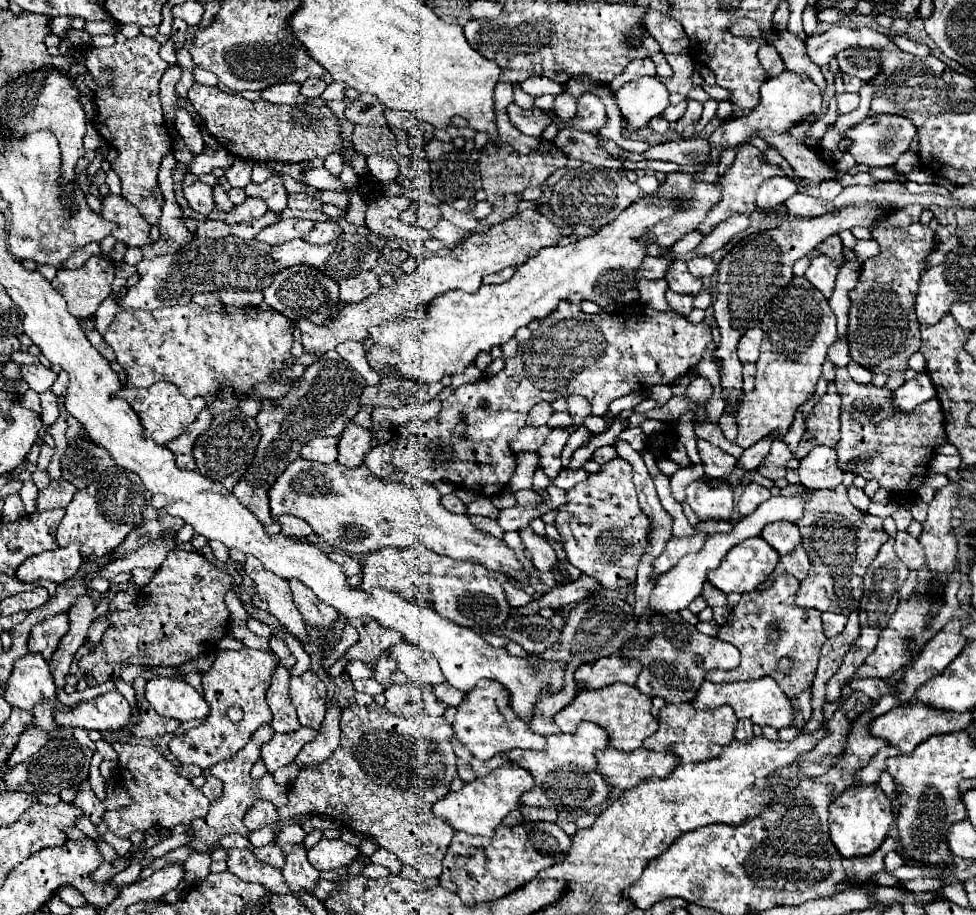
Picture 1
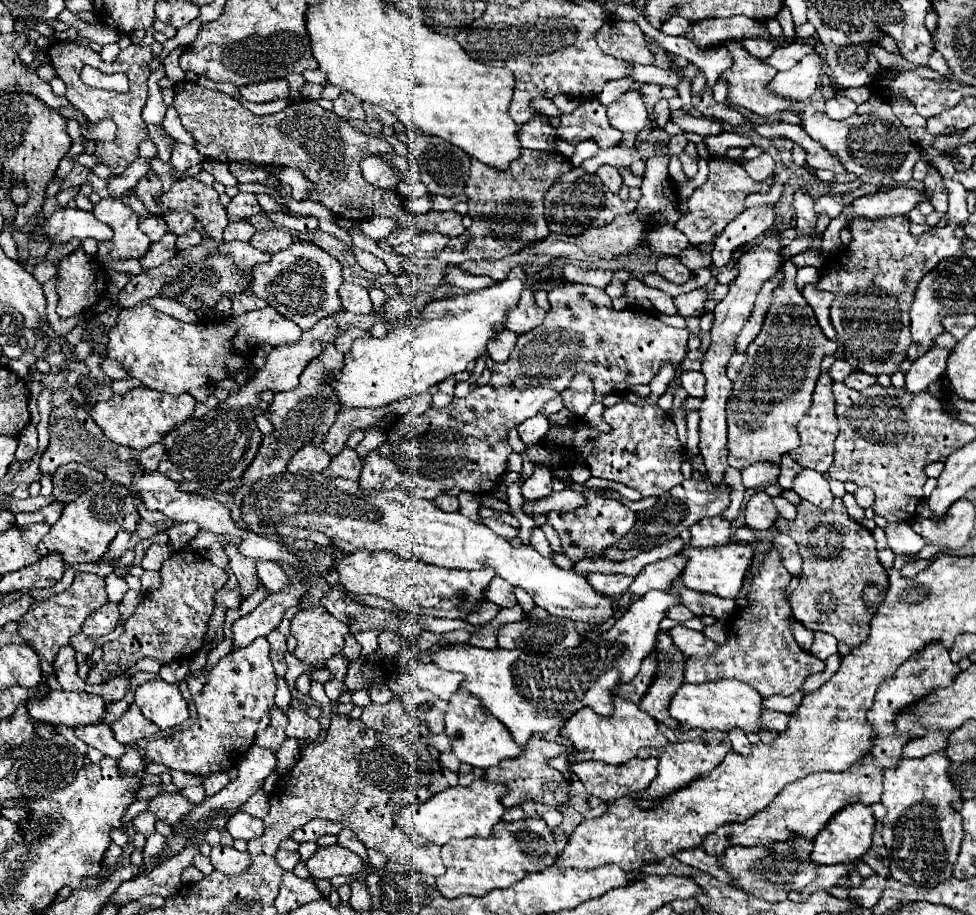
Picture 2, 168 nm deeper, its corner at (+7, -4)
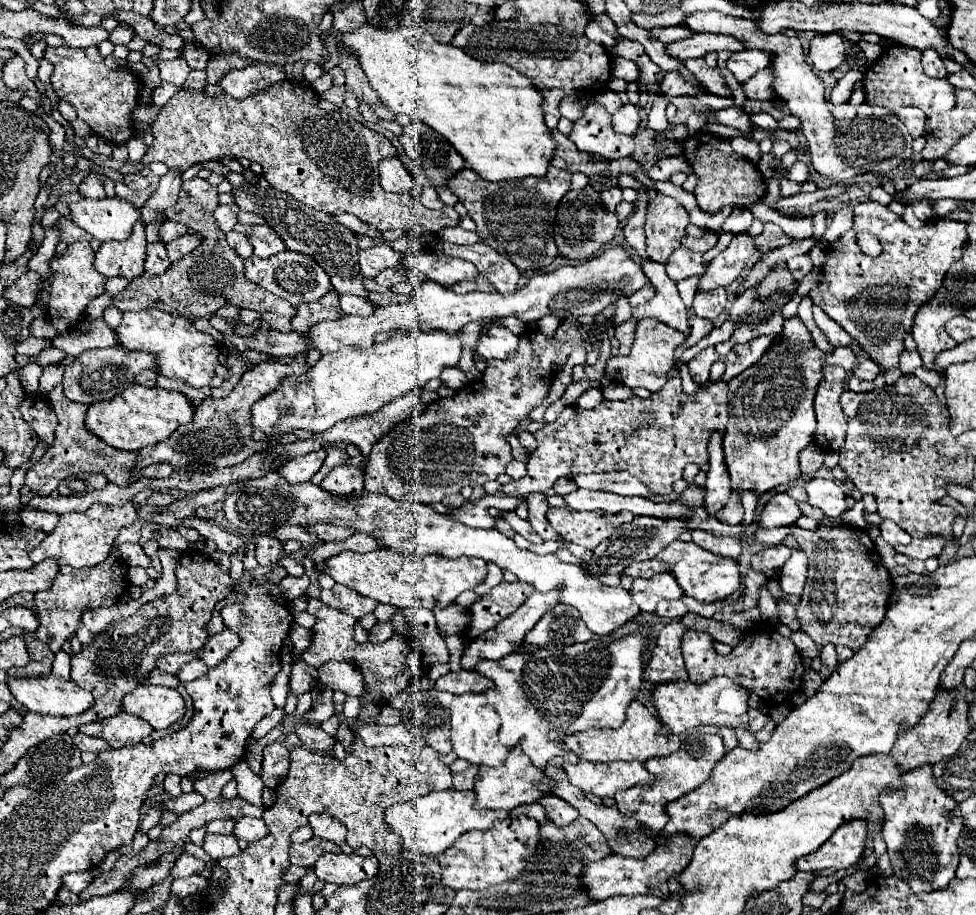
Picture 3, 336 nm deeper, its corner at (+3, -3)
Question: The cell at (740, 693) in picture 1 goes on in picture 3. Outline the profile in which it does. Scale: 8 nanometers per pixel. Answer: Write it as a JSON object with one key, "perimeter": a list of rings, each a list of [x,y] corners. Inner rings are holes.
{"perimeter":[[[714,677],[706,683],[692,683],[690,679],[674,679],[654,687],[652,703],[656,707],[658,719],[662,721],[662,731],[678,735],[698,725],[748,729],[748,695],[750,693],[744,687],[736,685],[728,677]]]}

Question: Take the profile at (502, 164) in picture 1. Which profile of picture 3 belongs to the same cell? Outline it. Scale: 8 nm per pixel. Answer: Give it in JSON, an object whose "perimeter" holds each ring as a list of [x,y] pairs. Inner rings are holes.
{"perimeter":[[[550,167],[544,179],[524,177],[520,181],[488,183],[474,175],[470,169],[460,171],[448,179],[448,189],[464,203],[468,215],[476,221],[480,241],[508,255],[508,259],[522,271],[542,271],[556,257],[558,249],[552,237],[552,223],[558,203],[570,191],[570,173]]]}

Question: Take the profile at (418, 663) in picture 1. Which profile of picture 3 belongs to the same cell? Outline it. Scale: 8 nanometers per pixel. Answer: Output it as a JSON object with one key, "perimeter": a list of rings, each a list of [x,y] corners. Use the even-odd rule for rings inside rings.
{"perimeter":[[[458,671],[458,673],[448,673],[446,677],[440,677],[434,683],[436,689],[440,691],[450,691],[454,695],[462,695],[462,693],[484,693],[488,689],[492,689],[492,681],[476,671]]]}

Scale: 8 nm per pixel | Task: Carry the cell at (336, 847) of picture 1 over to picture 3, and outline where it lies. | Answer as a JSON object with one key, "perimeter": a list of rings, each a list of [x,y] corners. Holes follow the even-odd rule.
{"perimeter":[[[324,853],[314,865],[316,877],[326,883],[336,885],[356,885],[360,881],[372,879],[378,873],[376,857],[360,857],[346,853]]]}

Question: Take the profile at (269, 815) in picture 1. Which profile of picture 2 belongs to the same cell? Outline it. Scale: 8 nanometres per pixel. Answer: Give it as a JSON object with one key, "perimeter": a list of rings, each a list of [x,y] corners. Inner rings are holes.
{"perimeter":[[[236,812],[228,824],[226,830],[234,836],[234,838],[242,838],[242,840],[252,840],[258,838],[260,832],[264,832],[264,822],[260,818],[254,818],[246,812]]]}

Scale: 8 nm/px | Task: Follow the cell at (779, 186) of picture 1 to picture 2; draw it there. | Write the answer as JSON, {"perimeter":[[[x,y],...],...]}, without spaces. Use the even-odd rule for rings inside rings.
{"perimeter":[[[760,204],[754,208],[746,208],[716,238],[714,248],[712,248],[712,266],[716,268],[726,266],[736,248],[768,232],[774,220],[776,220],[776,204]]]}

